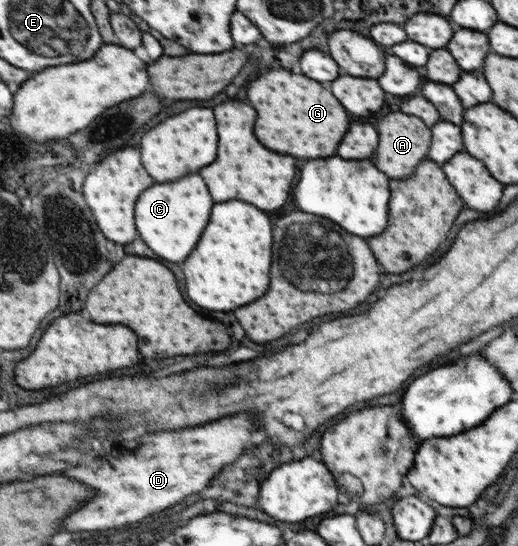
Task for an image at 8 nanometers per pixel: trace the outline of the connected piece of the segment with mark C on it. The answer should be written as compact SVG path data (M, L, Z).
M186 175L172 183L158 183L146 189L136 203L136 227L144 243L162 259L180 263L196 247L212 209L212 199L200 175Z

